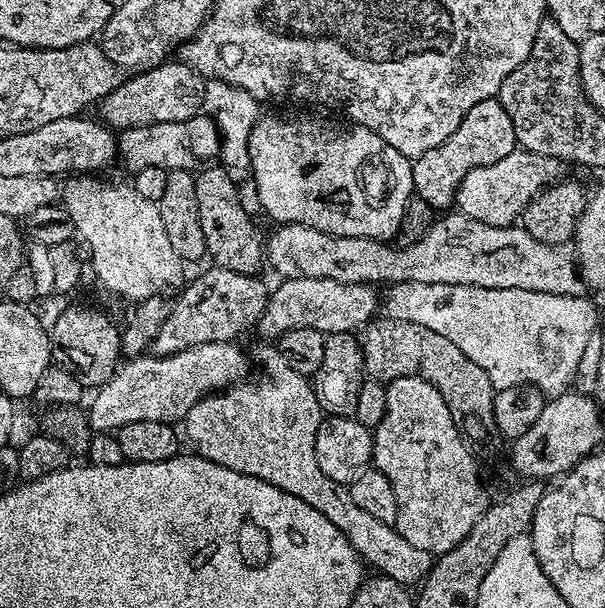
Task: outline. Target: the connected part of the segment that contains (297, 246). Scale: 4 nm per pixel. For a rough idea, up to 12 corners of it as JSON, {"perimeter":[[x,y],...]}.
{"perimeter":[[434,219],[414,244],[274,227],[278,277],[586,295],[561,246]]}

